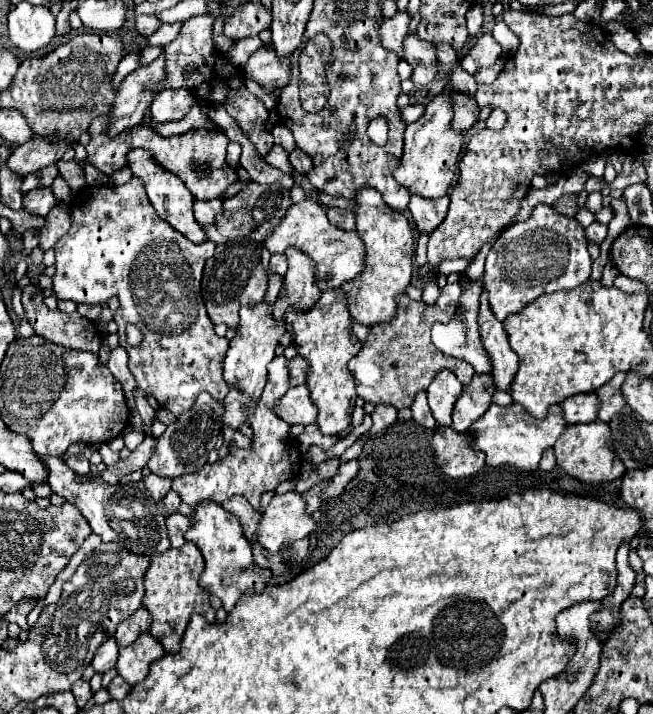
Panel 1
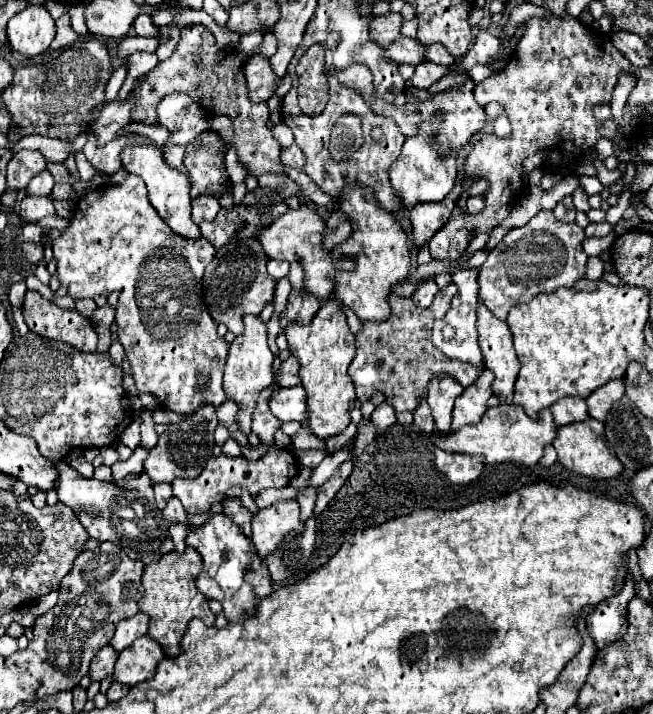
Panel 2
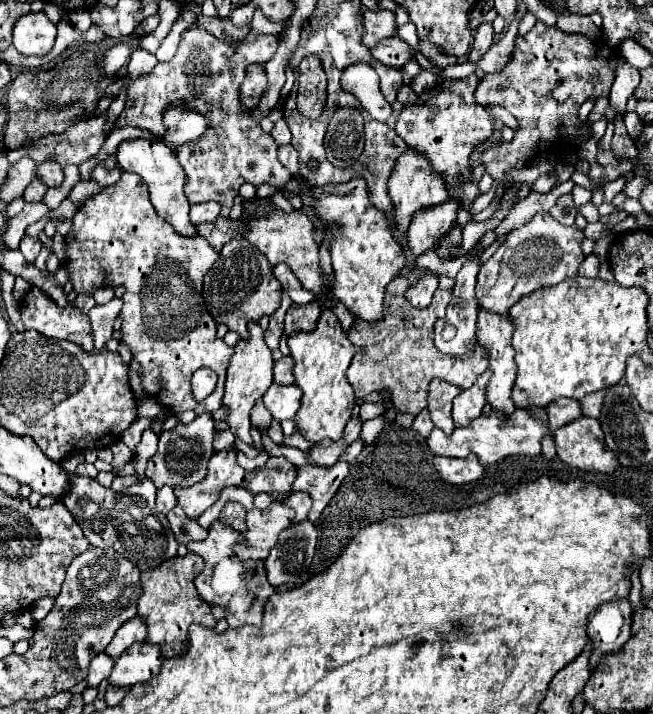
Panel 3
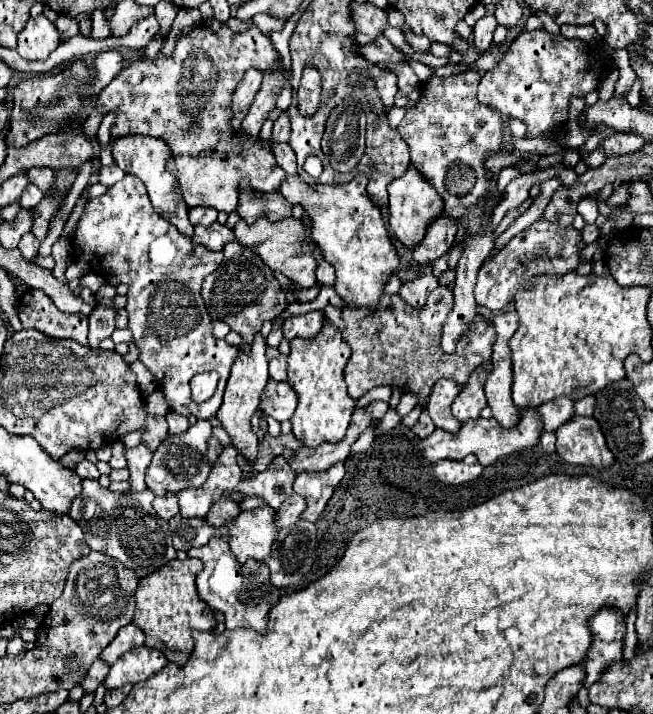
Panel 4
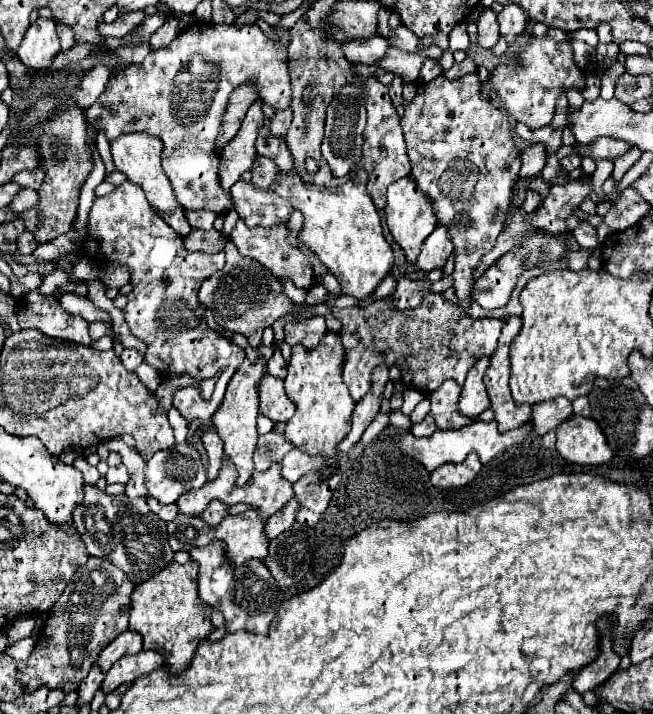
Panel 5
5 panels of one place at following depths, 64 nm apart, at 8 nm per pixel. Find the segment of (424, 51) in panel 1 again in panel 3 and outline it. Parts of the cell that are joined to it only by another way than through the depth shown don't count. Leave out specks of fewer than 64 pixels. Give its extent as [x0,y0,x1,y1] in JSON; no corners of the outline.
[372,38,414,66]

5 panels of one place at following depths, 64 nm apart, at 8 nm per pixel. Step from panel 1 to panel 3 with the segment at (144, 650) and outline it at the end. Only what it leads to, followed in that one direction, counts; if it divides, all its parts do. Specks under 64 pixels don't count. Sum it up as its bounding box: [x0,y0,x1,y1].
[110,642,162,686]

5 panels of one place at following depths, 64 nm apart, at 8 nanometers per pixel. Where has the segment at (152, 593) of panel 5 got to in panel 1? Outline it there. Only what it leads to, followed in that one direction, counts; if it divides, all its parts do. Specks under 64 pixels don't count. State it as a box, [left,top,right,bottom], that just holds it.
[142,542,216,654]

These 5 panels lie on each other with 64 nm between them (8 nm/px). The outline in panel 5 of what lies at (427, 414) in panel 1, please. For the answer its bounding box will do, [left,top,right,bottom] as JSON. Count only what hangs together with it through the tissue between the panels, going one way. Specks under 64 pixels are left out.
[410,414,436,436]

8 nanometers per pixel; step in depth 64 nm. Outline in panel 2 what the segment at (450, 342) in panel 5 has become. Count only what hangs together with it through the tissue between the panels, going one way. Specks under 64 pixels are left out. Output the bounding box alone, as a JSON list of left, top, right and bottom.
[348,284,480,412]

